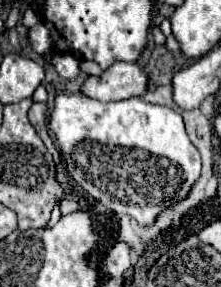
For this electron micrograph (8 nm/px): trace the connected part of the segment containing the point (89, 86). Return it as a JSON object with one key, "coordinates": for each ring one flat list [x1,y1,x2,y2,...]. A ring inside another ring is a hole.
{"coordinates":[[117,62,103,70,101,76,87,76,79,88,81,94,95,100,125,100,141,96,147,90,149,76,137,64]]}

